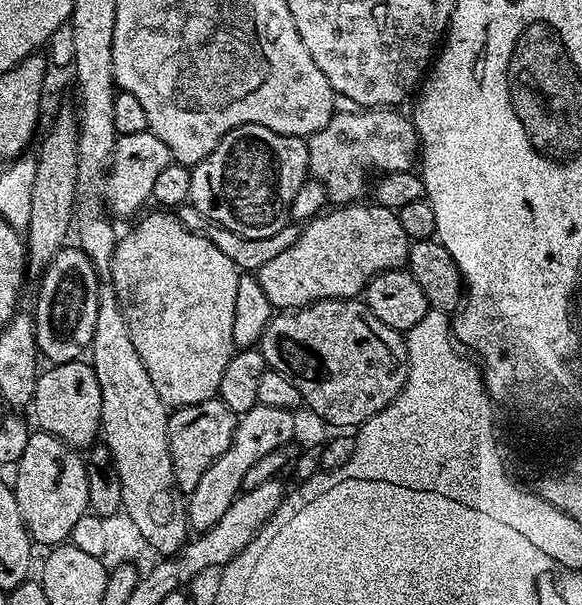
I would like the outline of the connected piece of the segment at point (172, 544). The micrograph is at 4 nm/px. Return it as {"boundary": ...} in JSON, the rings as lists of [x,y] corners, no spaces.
{"boundary":[[[99,192],[88,193],[85,197],[83,194],[79,198],[78,216],[74,221],[74,241],[76,237],[75,244],[92,260],[96,274],[104,279],[98,287],[98,323],[94,323],[90,346],[90,364],[102,392],[102,441],[104,437],[114,461],[112,468],[121,484],[121,510],[136,524],[152,551],[154,549],[162,557],[174,557],[187,544],[190,526],[186,499],[174,479],[173,463],[170,460],[170,413],[155,390],[150,375],[146,375],[146,367],[142,367],[142,359],[138,359],[134,343],[130,343],[130,331],[116,298],[116,288],[108,280],[112,275],[112,256],[118,240],[118,232],[111,223],[102,212]]]}

